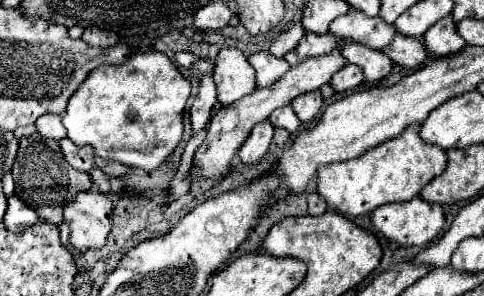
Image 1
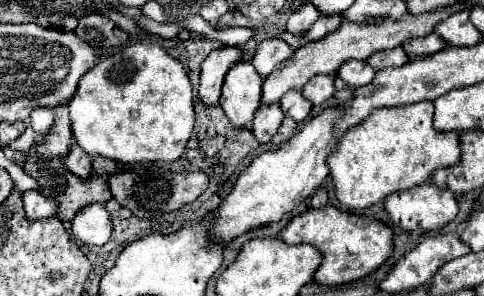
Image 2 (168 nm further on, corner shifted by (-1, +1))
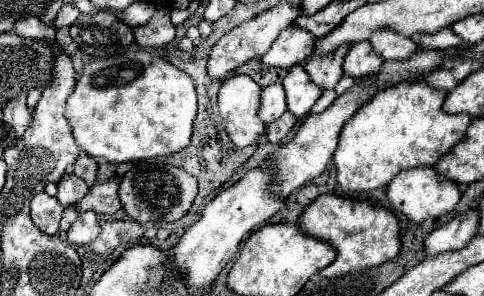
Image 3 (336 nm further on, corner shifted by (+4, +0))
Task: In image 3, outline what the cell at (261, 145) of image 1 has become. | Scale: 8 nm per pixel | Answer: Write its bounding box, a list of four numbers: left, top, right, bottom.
[258,83,286,125]

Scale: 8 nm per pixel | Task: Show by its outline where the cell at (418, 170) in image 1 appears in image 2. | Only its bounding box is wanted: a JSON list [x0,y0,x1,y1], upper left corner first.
[327,102,461,208]

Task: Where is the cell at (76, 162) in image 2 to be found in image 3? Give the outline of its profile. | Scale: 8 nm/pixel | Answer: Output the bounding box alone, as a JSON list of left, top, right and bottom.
[56,175,88,207]

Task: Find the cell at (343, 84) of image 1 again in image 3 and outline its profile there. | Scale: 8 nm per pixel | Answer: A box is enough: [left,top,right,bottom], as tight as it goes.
[344,43,382,79]

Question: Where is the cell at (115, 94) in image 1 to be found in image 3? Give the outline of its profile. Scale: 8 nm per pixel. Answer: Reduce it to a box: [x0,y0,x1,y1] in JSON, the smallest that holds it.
[66,49,196,163]

